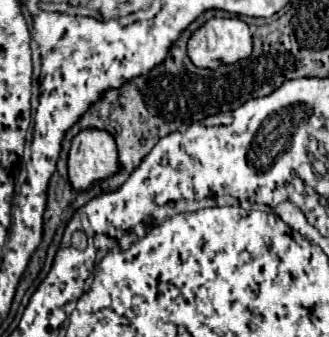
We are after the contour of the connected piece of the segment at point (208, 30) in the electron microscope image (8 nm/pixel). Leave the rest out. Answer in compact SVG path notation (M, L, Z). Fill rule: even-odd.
M212 18L188 40L194 66L210 68L234 64L252 54L252 34L240 18Z

